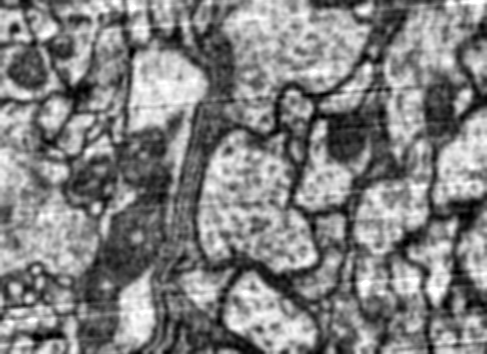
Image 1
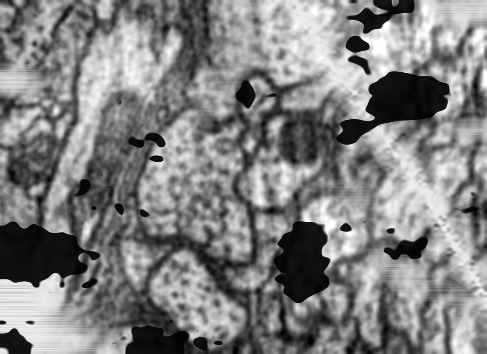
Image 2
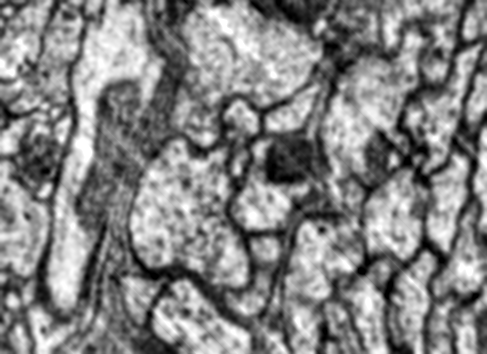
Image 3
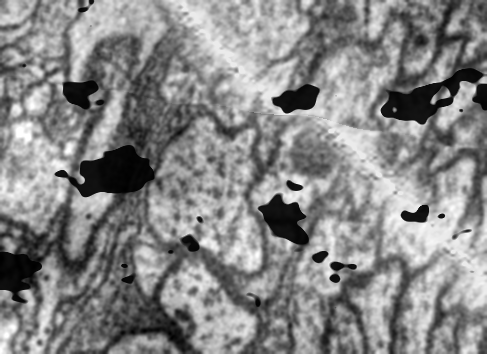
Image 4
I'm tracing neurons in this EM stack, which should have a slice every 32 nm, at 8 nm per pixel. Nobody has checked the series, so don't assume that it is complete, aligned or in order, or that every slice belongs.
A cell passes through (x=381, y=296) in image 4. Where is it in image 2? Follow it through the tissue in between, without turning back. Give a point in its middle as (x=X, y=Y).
(x=368, y=277)

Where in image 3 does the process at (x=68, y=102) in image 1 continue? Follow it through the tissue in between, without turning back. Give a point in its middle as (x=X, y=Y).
(x=7, y=90)

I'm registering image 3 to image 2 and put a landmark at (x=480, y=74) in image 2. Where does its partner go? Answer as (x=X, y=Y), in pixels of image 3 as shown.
(x=469, y=93)

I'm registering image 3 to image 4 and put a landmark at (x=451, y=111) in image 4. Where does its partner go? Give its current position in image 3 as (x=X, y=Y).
(x=476, y=119)

